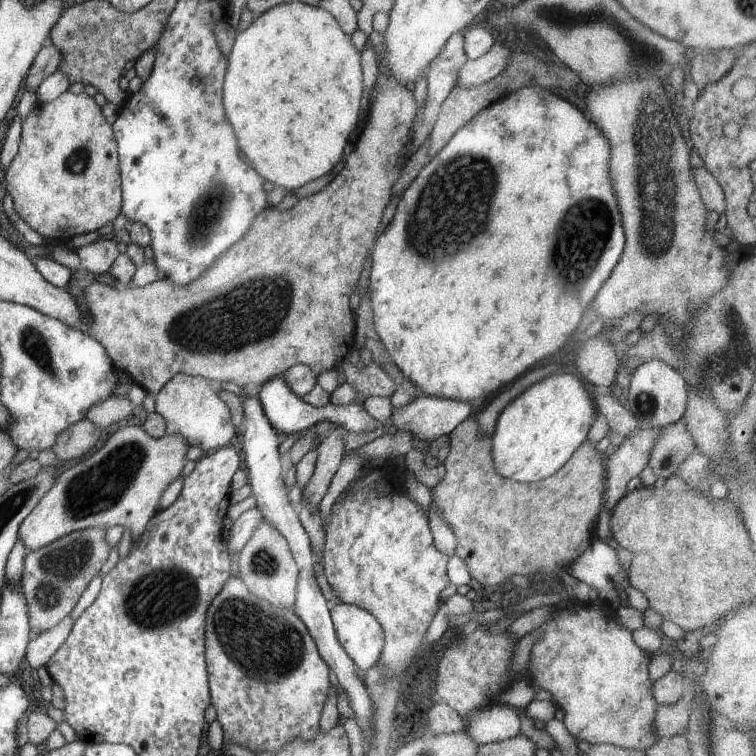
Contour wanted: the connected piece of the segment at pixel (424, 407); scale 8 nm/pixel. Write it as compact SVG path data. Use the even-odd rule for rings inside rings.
M425 395L394 409L390 420L396 428L410 431L416 438L430 444L438 436L450 435L472 414L472 410L466 401Z

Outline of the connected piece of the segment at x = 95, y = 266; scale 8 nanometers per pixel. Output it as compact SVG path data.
M104 237L96 238L91 243L80 247L76 252L81 260L79 268L97 275L109 272L120 254L118 241L104 239Z

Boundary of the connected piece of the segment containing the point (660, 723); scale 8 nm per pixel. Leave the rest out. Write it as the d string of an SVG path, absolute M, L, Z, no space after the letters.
M689 696L671 705L659 705L654 721L657 738L673 737L687 727L691 715L688 699Z

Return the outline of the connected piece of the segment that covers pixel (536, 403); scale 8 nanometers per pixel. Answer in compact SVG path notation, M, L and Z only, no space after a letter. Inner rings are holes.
M554 374L519 394L500 414L493 435L492 456L498 474L519 483L538 482L560 470L576 449L587 440L588 430L596 420L593 391L584 386L578 374Z

